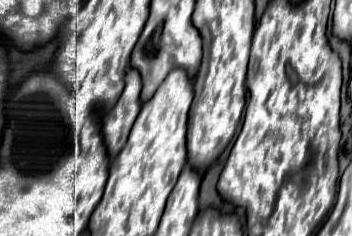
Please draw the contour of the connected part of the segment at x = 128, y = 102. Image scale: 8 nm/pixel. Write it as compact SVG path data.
M128 68L124 80L126 80L124 92L114 104L114 108L106 112L102 126L102 134L110 158L114 158L116 152L120 152L120 148L124 146L124 140L128 138L128 132L140 112L140 88L142 88L140 74L134 68Z

